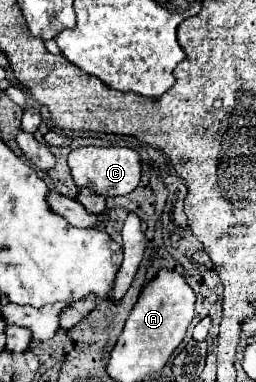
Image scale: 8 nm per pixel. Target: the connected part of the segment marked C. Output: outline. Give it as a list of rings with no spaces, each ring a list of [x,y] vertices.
[[[79,147],[69,153],[69,169],[77,187],[89,187],[103,197],[129,195],[141,181],[141,157],[129,147]]]

